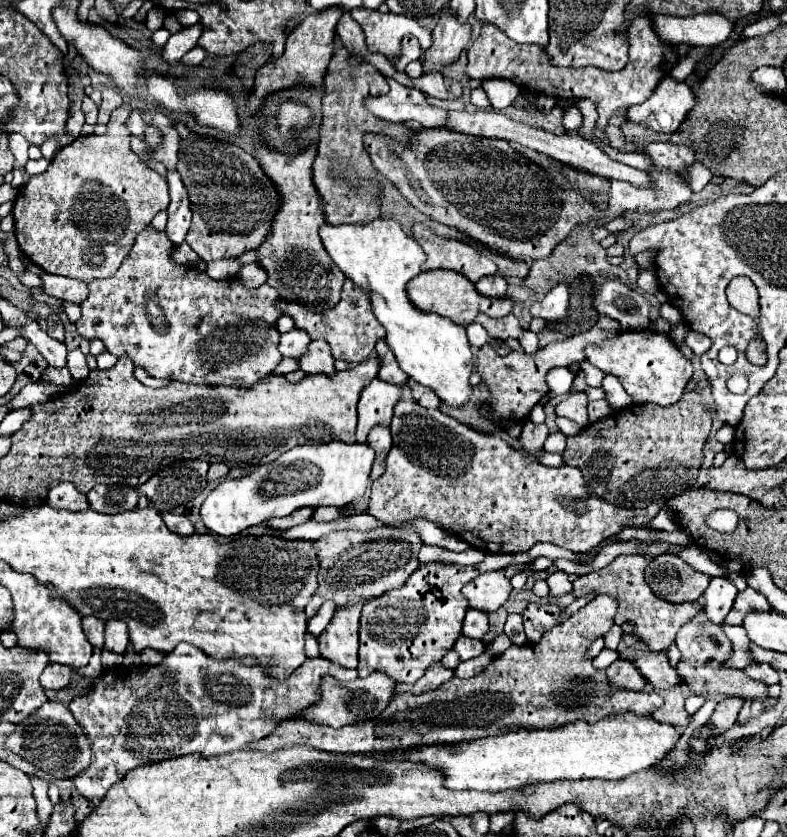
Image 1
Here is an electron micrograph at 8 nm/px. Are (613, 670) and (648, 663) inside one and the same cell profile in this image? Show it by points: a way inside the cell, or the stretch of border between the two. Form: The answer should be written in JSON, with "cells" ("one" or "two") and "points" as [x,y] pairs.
{"cells":"two","points":[[630,658],[634,663],[636,663],[637,668],[641,671],[641,674],[645,675],[647,682],[650,682],[651,690]]}

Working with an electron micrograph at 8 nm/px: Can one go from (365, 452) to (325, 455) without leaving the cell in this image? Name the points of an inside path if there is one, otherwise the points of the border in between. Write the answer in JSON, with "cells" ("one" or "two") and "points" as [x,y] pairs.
{"cells":"one","points":[[348,465]]}

